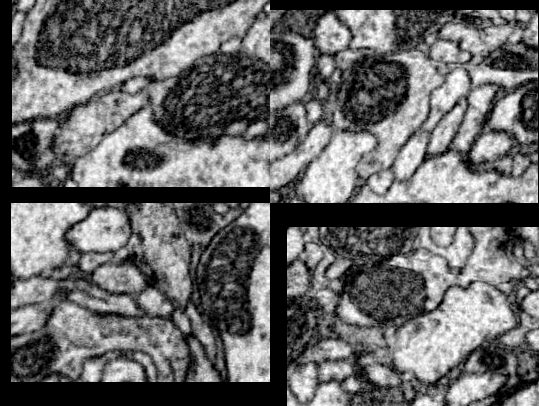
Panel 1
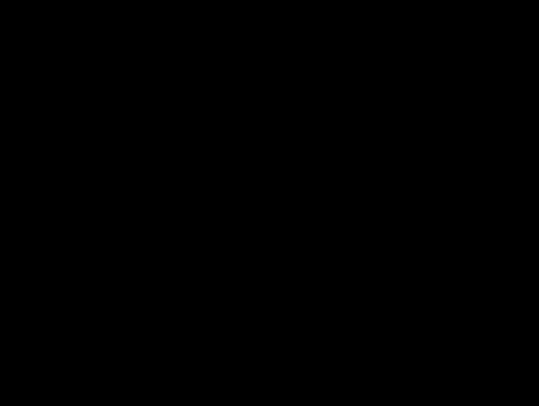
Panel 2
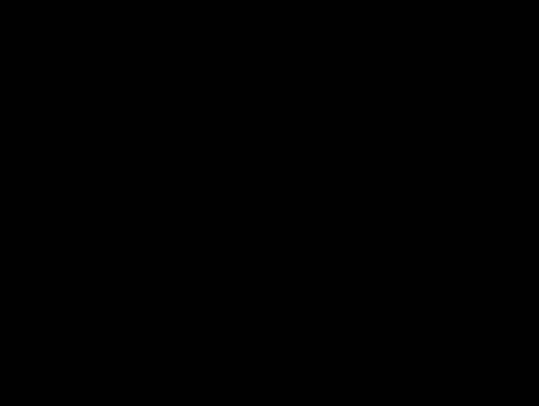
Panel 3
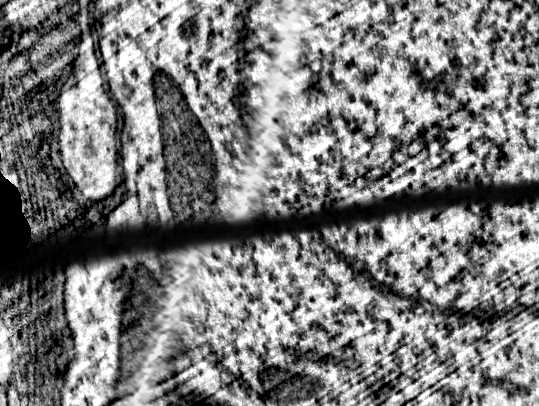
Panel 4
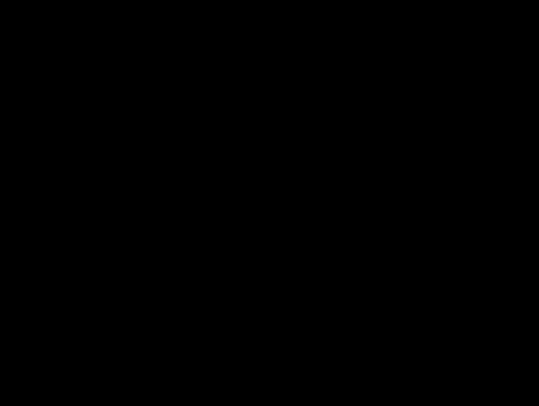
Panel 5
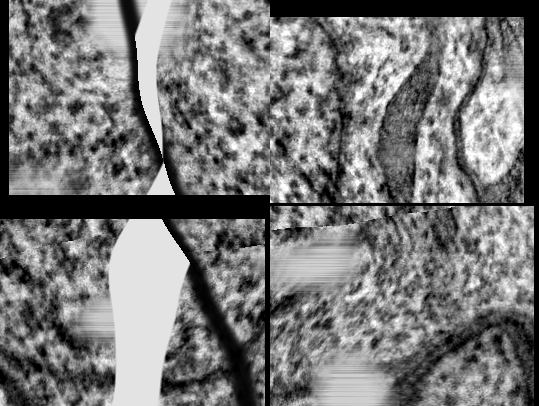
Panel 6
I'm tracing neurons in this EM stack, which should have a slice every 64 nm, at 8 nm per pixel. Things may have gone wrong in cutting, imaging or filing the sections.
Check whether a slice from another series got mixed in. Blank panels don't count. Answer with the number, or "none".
1

